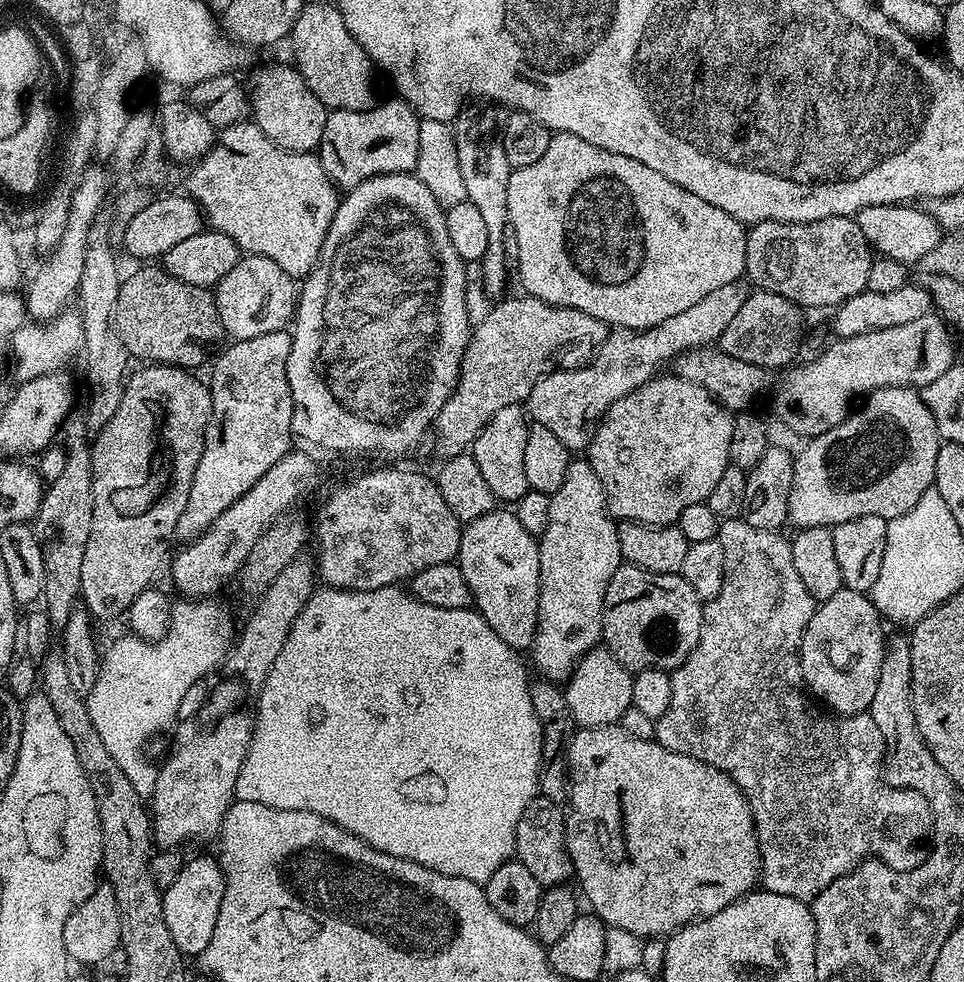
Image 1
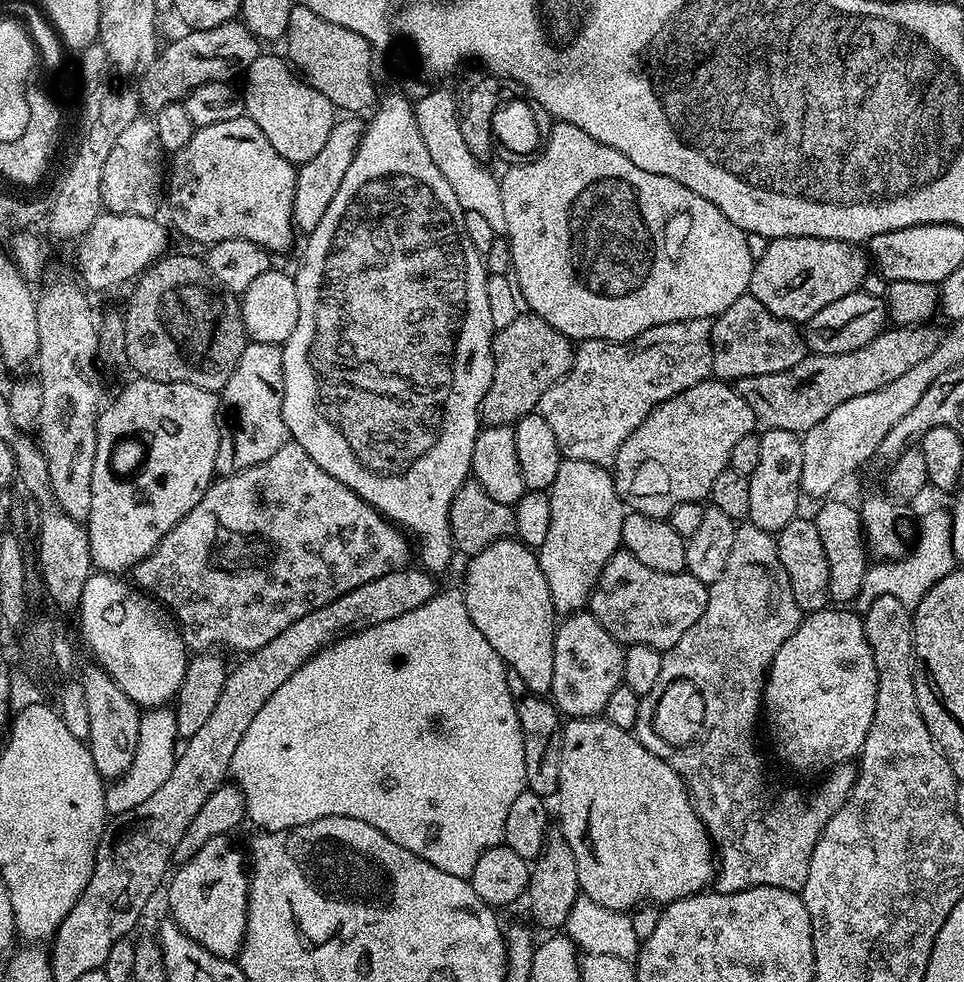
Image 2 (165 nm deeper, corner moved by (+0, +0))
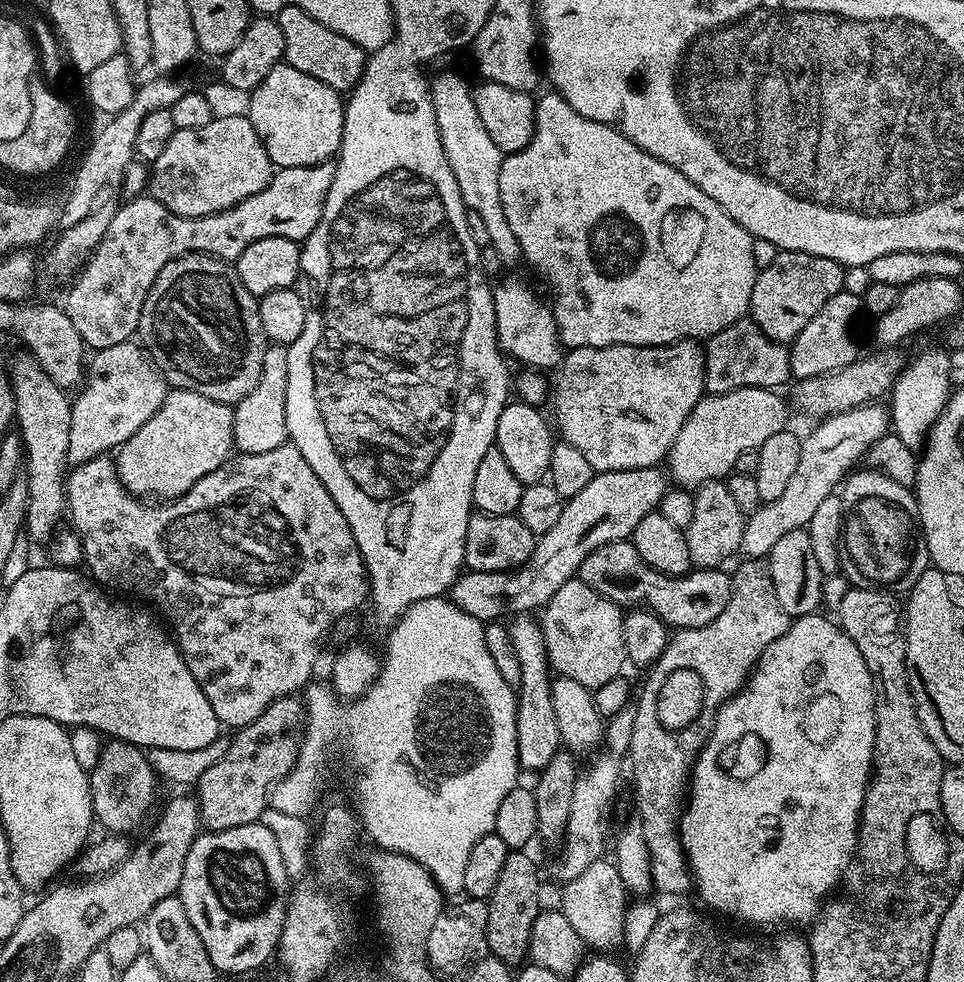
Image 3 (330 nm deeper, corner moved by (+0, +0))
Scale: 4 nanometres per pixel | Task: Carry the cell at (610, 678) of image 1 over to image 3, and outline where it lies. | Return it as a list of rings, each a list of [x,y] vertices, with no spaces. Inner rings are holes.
[[[574,578],[570,582],[566,582],[566,586],[562,586],[562,590],[558,590],[558,594],[554,594],[554,598],[550,598],[550,602],[542,609],[542,615],[544,615],[542,627],[546,642],[546,654],[551,671],[556,676],[574,678],[574,682],[579,682],[580,685],[595,690],[598,686],[610,682],[610,678],[619,676],[625,671],[626,657],[622,642],[622,622],[625,613],[622,611],[621,605],[598,594],[598,590],[586,586],[586,582]]]

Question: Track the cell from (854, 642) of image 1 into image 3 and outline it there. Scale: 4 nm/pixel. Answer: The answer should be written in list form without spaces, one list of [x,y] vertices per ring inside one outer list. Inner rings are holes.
[[[820,615],[795,617],[786,634],[782,634],[782,638],[774,638],[774,642],[766,646],[744,687],[716,711],[708,741],[696,755],[696,763],[692,766],[686,803],[680,813],[680,847],[688,861],[688,871],[692,873],[694,892],[700,895],[701,902],[705,904],[703,907],[713,908],[714,911],[721,912],[724,916],[733,916],[736,920],[745,920],[748,924],[811,925],[822,911],[822,901],[831,897],[834,889],[841,883],[844,871],[848,869],[852,855],[856,852],[860,811],[864,805],[868,782],[872,778],[876,691],[872,685],[870,670],[866,670],[866,662],[862,659],[862,654],[858,654],[858,646],[854,646],[854,642],[835,619],[827,620]]]

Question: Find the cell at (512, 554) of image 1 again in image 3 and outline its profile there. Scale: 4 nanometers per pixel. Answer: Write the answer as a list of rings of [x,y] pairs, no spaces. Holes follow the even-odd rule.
[[[516,618],[511,621],[510,631],[514,642],[514,654],[518,654],[518,663],[522,666],[522,678],[516,692],[516,749],[520,759],[521,769],[532,771],[532,774],[539,774],[554,758],[554,754],[561,751],[562,741],[558,734],[558,722],[554,722],[554,702],[550,702],[552,693],[553,673],[550,671],[548,655],[546,654],[546,642],[544,641],[544,629],[539,623],[536,624],[532,618]]]

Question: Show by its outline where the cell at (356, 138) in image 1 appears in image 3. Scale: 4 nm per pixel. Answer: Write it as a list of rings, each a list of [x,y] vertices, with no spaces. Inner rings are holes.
[[[332,162],[282,168],[273,171],[271,182],[258,194],[250,194],[233,208],[198,218],[174,214],[147,194],[125,199],[110,218],[104,236],[83,261],[80,277],[73,282],[68,297],[62,300],[65,314],[89,349],[129,343],[137,335],[146,294],[162,266],[189,252],[235,262],[250,242],[264,236],[307,240],[322,218],[335,173]]]

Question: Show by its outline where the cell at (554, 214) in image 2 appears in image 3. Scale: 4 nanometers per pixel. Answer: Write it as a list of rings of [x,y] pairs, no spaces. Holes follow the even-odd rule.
[[[548,90],[541,100],[535,101],[536,125],[534,138],[528,145],[517,152],[507,153],[498,174],[498,194],[502,198],[502,210],[506,210],[506,222],[510,222],[510,230],[514,230],[514,238],[518,238],[518,246],[523,263],[528,263],[546,283],[552,287],[550,307],[556,325],[560,331],[561,341],[569,349],[601,348],[602,346],[658,346],[673,344],[676,340],[693,338],[709,338],[719,331],[726,330],[732,323],[749,315],[750,294],[754,294],[754,282],[758,271],[756,252],[752,249],[754,238],[710,194],[698,190],[686,174],[678,174],[674,166],[654,158],[654,154],[646,154],[630,138],[626,138],[618,129],[609,124],[594,122],[590,118],[582,118],[570,102],[560,97],[559,92]]]

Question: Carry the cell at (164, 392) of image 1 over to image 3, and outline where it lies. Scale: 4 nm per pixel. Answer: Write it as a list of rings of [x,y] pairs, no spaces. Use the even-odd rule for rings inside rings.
[[[172,388],[154,418],[120,445],[114,456],[116,476],[134,496],[159,498],[164,502],[175,500],[190,490],[194,482],[230,459],[234,452],[233,438],[233,405],[214,402],[190,390]]]

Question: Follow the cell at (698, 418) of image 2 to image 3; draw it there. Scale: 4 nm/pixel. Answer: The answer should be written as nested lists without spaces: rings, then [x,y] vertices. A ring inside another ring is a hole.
[[[737,388],[717,396],[701,396],[668,451],[666,465],[671,483],[695,490],[711,480],[723,481],[741,454],[759,450],[766,438],[785,431],[789,427],[790,404],[780,394],[770,388]]]

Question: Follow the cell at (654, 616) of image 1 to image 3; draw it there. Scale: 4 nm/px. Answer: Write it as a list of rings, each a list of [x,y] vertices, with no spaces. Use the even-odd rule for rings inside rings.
[[[631,539],[606,542],[606,546],[598,546],[594,554],[586,554],[586,562],[582,562],[578,578],[615,604],[643,606],[676,630],[697,628],[706,626],[706,622],[714,622],[714,618],[726,610],[726,602],[730,602],[732,593],[732,577],[727,571],[724,573],[720,568],[702,568],[689,571],[687,576],[667,576],[642,562]]]

